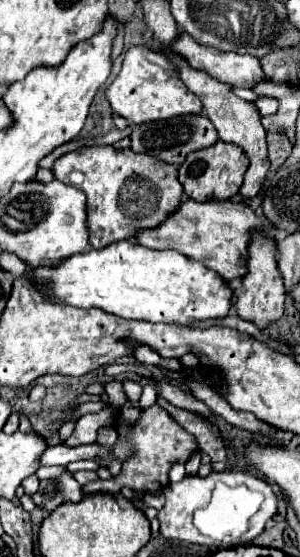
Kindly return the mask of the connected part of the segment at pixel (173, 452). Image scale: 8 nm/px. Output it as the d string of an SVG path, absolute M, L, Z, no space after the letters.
M157 403L141 409L139 419L133 425L125 425L121 419L117 421L117 433L119 439L127 439L129 445L133 447L133 455L127 457L123 461L123 469L119 475L111 477L111 479L97 479L91 481L87 485L83 485L83 493L121 493L123 487L133 489L135 493L157 493L161 491L167 483L169 483L169 467L173 461L185 463L187 457L197 449L193 437L189 437L189 433L185 433L171 417L165 409L161 409Z

